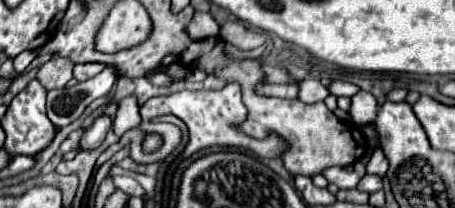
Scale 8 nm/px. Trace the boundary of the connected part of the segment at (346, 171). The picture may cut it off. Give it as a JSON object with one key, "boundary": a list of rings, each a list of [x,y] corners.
{"boundary":[[[359,160],[345,168],[339,168],[339,166],[325,168],[321,174],[327,178],[327,182],[337,184],[339,188],[355,188],[359,184],[359,180],[365,176],[365,164]]]}

